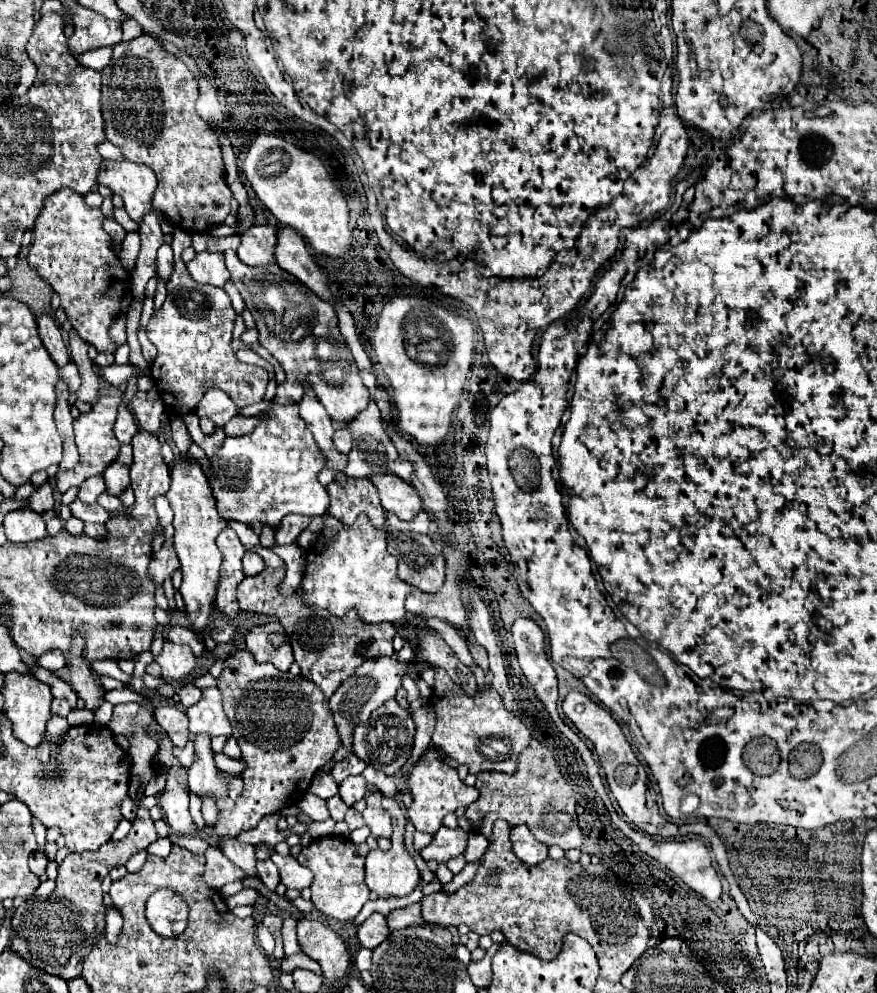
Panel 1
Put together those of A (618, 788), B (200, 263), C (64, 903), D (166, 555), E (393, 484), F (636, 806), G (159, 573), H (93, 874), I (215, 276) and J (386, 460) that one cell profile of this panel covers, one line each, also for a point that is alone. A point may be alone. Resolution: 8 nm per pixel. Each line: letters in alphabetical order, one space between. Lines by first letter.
A F
B I
C H
D G
E
J

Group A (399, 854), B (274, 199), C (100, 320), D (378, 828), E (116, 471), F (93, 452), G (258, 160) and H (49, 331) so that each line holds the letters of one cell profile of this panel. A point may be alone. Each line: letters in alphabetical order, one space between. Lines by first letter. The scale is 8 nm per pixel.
A
B G
C
D
E
F
H

